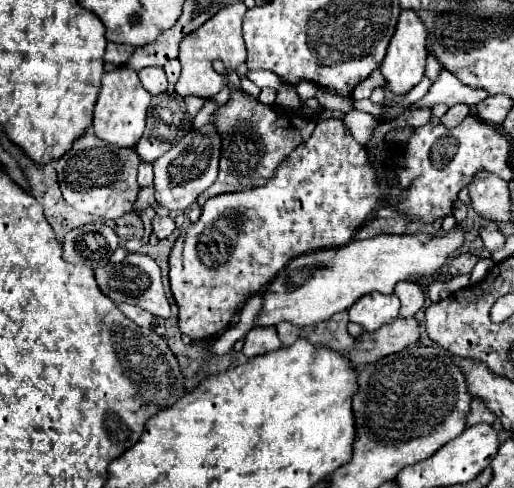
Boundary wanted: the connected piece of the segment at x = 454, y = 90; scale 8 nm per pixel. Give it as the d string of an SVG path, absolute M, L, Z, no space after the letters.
M442 71L440 77L436 79L436 83L430 87L428 95L422 97L422 99L418 101L418 105L434 107L434 105L438 105L438 103L444 103L444 105L448 105L448 107L454 107L454 105L462 103L462 105L474 107L474 105L478 105L480 101L484 101L486 97L488 97L486 91L482 91L482 89L470 89L468 85L460 83L456 75Z

